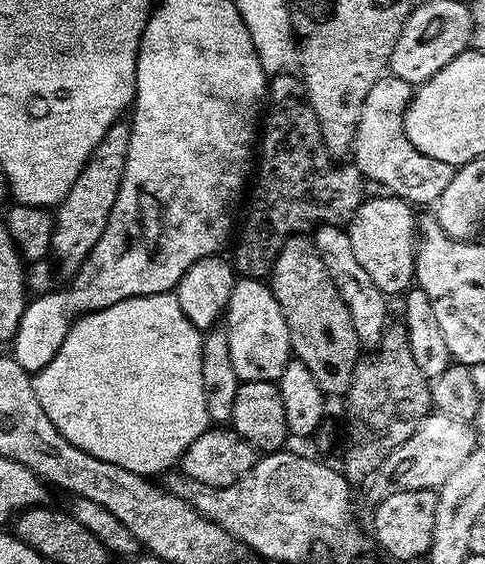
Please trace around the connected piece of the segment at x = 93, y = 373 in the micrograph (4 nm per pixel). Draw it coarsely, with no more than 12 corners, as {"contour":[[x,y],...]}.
{"contour":[[176,293],[74,322],[35,396],[71,444],[164,475],[211,426]]}

